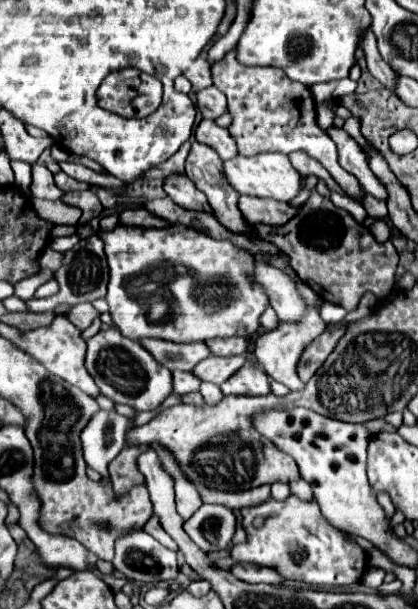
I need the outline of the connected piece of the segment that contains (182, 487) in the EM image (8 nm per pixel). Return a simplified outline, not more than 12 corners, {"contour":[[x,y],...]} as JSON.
{"contour":[[156,446],[164,470],[174,476],[176,508],[188,520],[202,504],[202,498],[176,470],[176,462]]}

